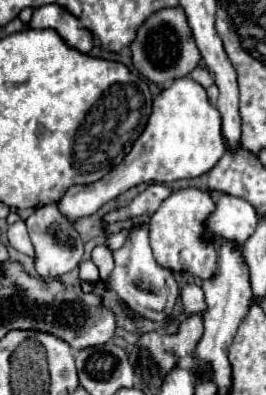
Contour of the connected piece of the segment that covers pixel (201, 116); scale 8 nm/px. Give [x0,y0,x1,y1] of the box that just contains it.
[58,77,226,223]

